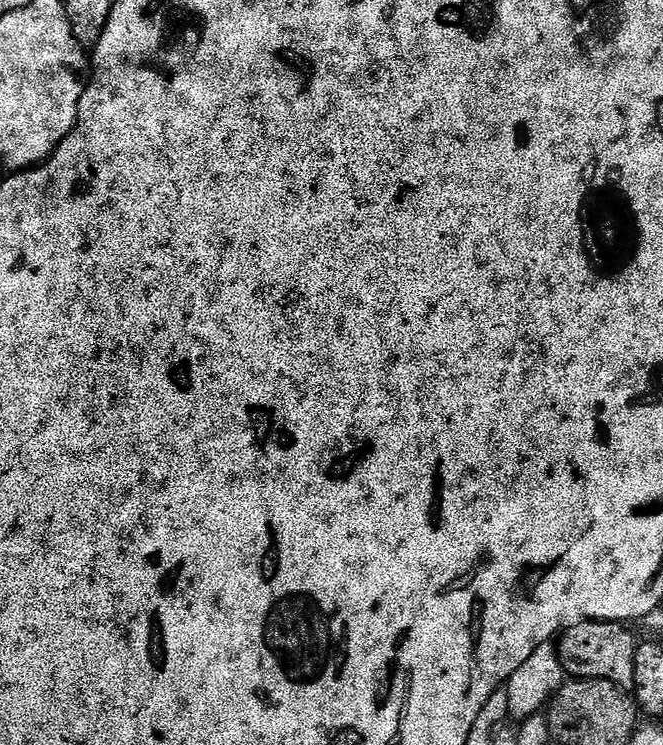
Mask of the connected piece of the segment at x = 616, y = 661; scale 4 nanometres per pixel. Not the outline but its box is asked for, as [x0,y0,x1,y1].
[558,620,638,689]

